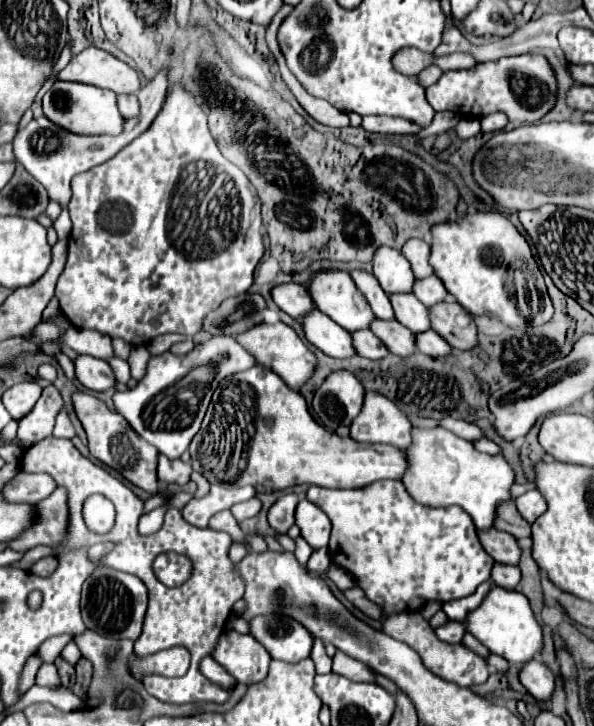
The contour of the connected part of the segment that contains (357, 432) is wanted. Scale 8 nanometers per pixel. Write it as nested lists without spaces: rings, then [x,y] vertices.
[[[367,392],[363,408],[351,424],[351,438],[357,442],[391,444],[395,448],[405,450],[411,444],[411,422],[395,404],[391,404],[391,400],[387,400],[385,396],[379,396],[379,392]]]

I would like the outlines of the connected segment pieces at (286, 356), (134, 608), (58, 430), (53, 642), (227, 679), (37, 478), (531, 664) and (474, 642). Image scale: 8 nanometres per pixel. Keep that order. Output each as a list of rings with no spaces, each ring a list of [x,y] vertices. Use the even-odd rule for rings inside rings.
[[[277,322],[277,324],[257,324],[255,328],[249,328],[247,332],[237,334],[235,338],[255,358],[255,364],[259,364],[259,366],[263,366],[267,370],[273,370],[293,390],[299,390],[315,372],[317,358],[303,344],[303,340],[295,334],[295,330],[289,328],[283,322]]]
[[[101,566],[95,570],[93,582],[83,584],[83,594],[81,594],[83,622],[89,630],[101,636],[107,634],[115,638],[137,640],[141,636],[145,610],[147,610],[147,588],[133,574],[123,574],[119,570]]]
[[[61,410],[59,416],[57,416],[57,424],[55,424],[53,436],[57,436],[57,438],[69,438],[69,440],[75,438],[75,428],[73,428],[73,424],[71,424],[71,420],[69,420],[69,416],[67,416],[65,410]]]
[[[53,636],[51,640],[45,640],[39,646],[39,656],[43,658],[43,662],[53,662],[53,658],[57,658],[63,650],[63,646],[71,640],[71,636]]]
[[[205,656],[203,660],[201,660],[201,666],[199,666],[199,670],[203,672],[203,676],[207,676],[211,682],[215,682],[215,684],[221,684],[223,688],[233,688],[233,684],[235,684],[235,680],[211,658],[211,656]]]
[[[19,472],[7,488],[5,488],[5,498],[9,502],[27,502],[27,504],[37,504],[39,500],[47,498],[53,490],[57,488],[55,480],[47,474],[27,474]]]
[[[529,660],[527,664],[523,664],[519,668],[519,680],[535,700],[547,700],[555,690],[553,672],[539,660]]]
[[[465,634],[465,640],[463,640],[463,644],[467,646],[467,648],[471,648],[475,654],[479,654],[479,656],[483,656],[485,660],[491,656],[491,652],[477,640],[477,638],[473,638],[471,634]]]

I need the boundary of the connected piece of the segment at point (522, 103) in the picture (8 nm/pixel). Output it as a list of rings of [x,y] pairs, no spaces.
[[[521,54],[477,64],[469,70],[445,72],[437,84],[427,88],[427,100],[435,112],[449,110],[459,116],[483,118],[493,112],[507,114],[513,124],[541,120],[557,102],[557,78],[545,56]]]

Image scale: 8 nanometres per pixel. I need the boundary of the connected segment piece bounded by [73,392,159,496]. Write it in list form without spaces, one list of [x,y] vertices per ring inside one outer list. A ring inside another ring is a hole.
[[[79,392],[73,396],[73,404],[75,404],[75,412],[87,432],[91,456],[97,458],[99,462],[103,462],[105,466],[117,470],[133,486],[155,496],[159,490],[159,482],[157,482],[157,454],[159,452],[157,452],[157,448],[147,444],[145,440],[141,440],[137,436],[137,432],[127,424],[127,420],[119,412],[109,410],[105,406],[105,402],[101,402],[99,398],[85,396],[83,392]]]

